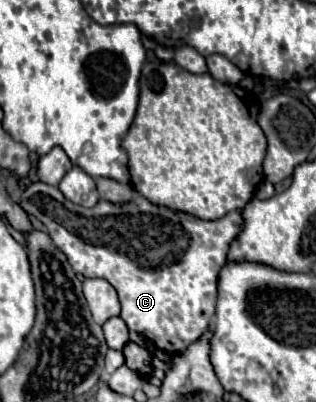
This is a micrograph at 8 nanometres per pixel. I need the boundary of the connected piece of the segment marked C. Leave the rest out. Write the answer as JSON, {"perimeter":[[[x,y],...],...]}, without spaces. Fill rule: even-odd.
{"perimeter":[[[34,182],[20,194],[20,198],[20,206],[48,228],[50,238],[66,254],[76,274],[82,274],[84,278],[104,278],[116,288],[122,304],[120,318],[130,330],[150,340],[158,350],[168,356],[182,354],[182,350],[202,338],[210,328],[216,306],[216,276],[226,262],[230,242],[242,228],[240,212],[228,212],[216,220],[202,220],[186,212],[156,206],[142,196],[136,196],[126,204],[100,200],[96,206],[84,208],[66,200],[56,186],[44,182]]]}

